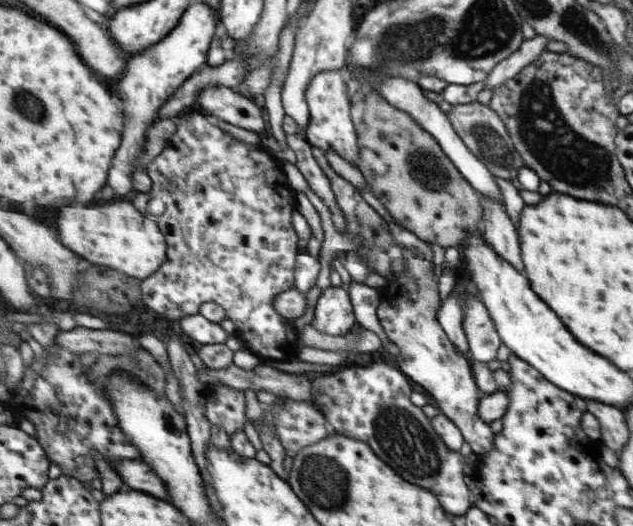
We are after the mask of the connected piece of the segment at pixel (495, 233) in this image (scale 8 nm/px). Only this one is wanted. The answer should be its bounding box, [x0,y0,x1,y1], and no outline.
[481,196,524,273]

